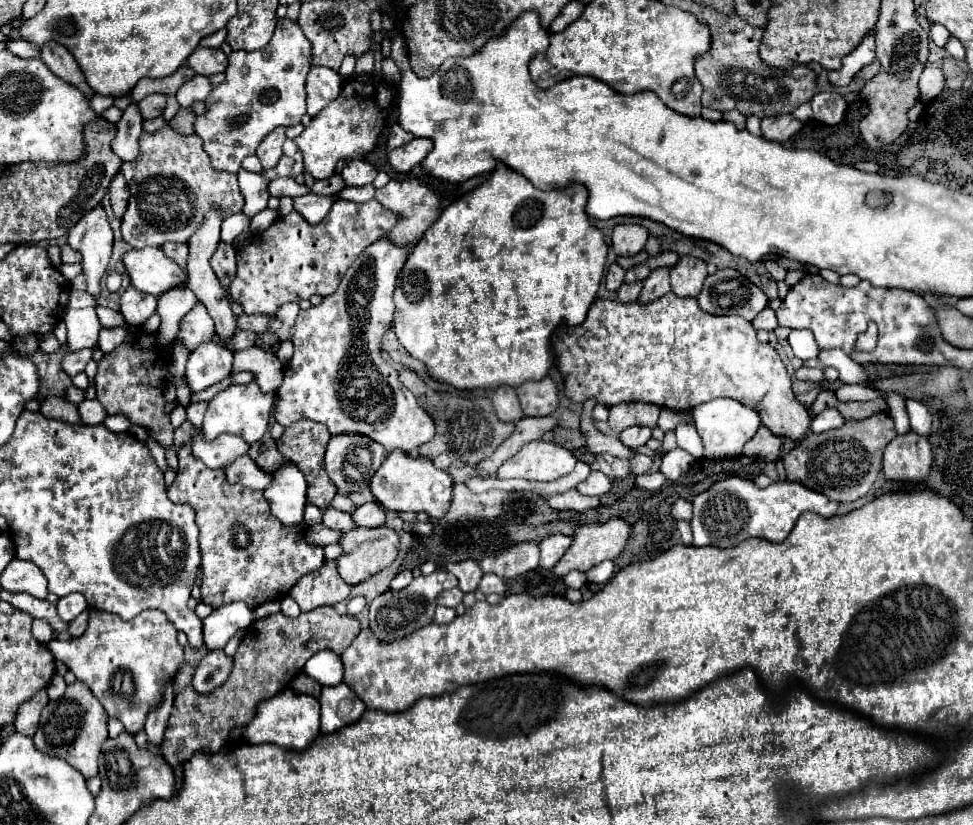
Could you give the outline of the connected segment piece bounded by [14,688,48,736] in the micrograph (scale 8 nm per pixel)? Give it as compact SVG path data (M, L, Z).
M44 688L42 692L38 692L30 700L26 700L26 704L22 704L22 708L18 708L14 728L26 736L32 736L36 732L40 712L46 704L48 704L48 696L46 696L46 688Z

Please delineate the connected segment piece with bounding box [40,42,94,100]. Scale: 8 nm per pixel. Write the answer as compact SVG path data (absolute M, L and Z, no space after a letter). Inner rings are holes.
M50 42L50 44L46 44L46 48L42 48L40 58L50 68L52 74L56 74L58 78L76 86L80 92L84 92L84 96L88 100L94 96L94 90L86 84L86 80L82 76L82 70L78 68L78 62L74 60L74 56L70 56L70 52L66 48Z

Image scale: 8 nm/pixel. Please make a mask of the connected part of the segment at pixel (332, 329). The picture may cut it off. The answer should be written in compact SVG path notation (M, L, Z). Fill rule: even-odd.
M380 238L372 246L368 246L358 258L356 264L348 268L344 274L338 290L326 298L318 306L310 306L308 310L300 310L296 320L296 330L292 336L294 354L290 364L284 370L284 380L280 388L276 390L276 404L274 404L274 418L282 426L290 426L298 422L300 418L308 418L314 422L324 424L330 434L364 434L370 440L382 444L386 452L402 450L408 456L418 454L418 446L432 440L434 436L434 422L432 418L418 406L414 394L404 388L404 384L398 378L398 372L394 364L388 364L380 342L384 332L394 322L394 302L392 292L398 278L398 272L402 270L406 262L406 248L398 248L390 244L388 240ZM344 380L350 380L350 386L344 384Z

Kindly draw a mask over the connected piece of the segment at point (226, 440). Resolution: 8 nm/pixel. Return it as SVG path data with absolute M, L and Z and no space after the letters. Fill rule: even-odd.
M194 430L192 434L192 454L198 456L208 468L226 468L230 460L248 452L248 444L240 436L222 434L218 440L206 442L202 430Z

